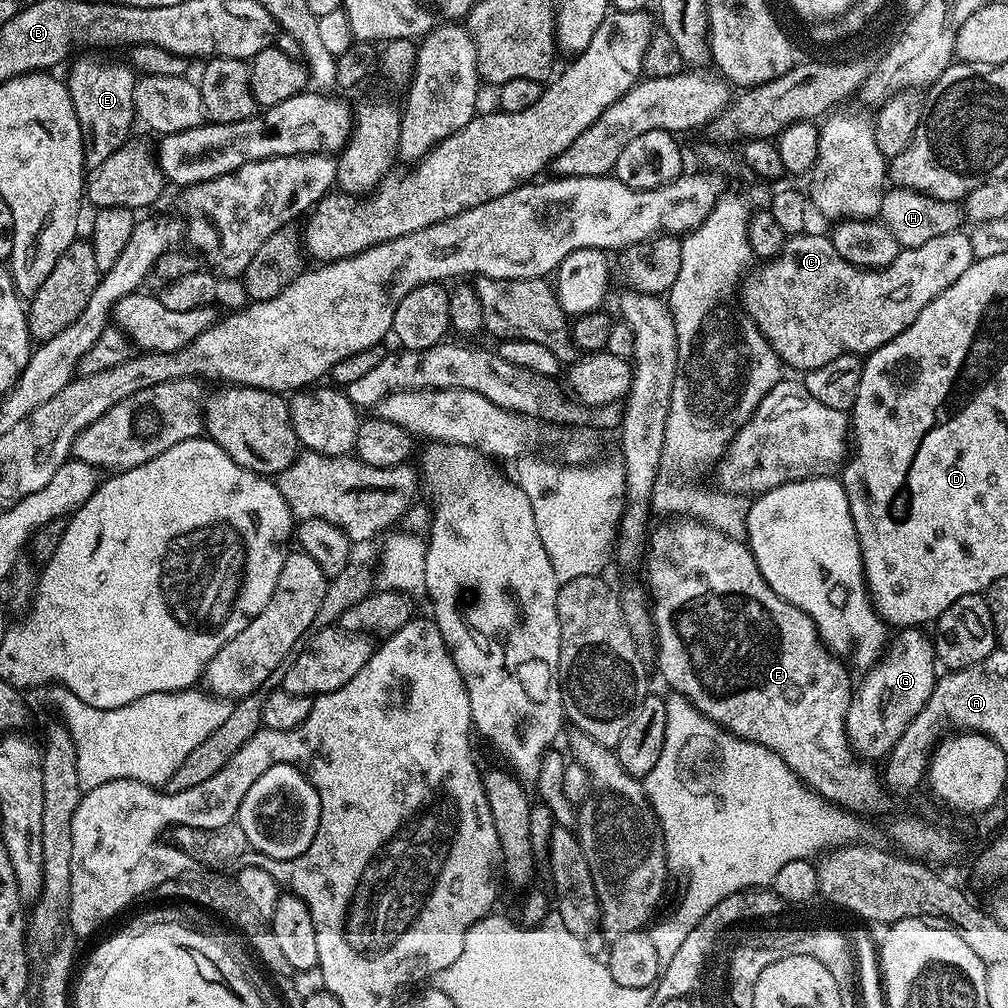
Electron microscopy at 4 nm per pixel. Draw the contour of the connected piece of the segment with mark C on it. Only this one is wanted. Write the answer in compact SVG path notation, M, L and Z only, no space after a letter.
M808 230L801 235L789 235L779 255L769 259L761 272L753 271L743 281L742 306L781 361L787 367L789 364L806 373L818 366L826 366L826 362L842 354L870 353L902 334L902 330L906 330L910 322L914 322L914 318L918 318L918 314L922 314L922 310L946 290L946 286L954 286L954 282L962 278L973 259L968 232L957 230L930 238L930 242L922 246L903 249L885 268L856 268L834 250L827 235L815 236L812 230Z

